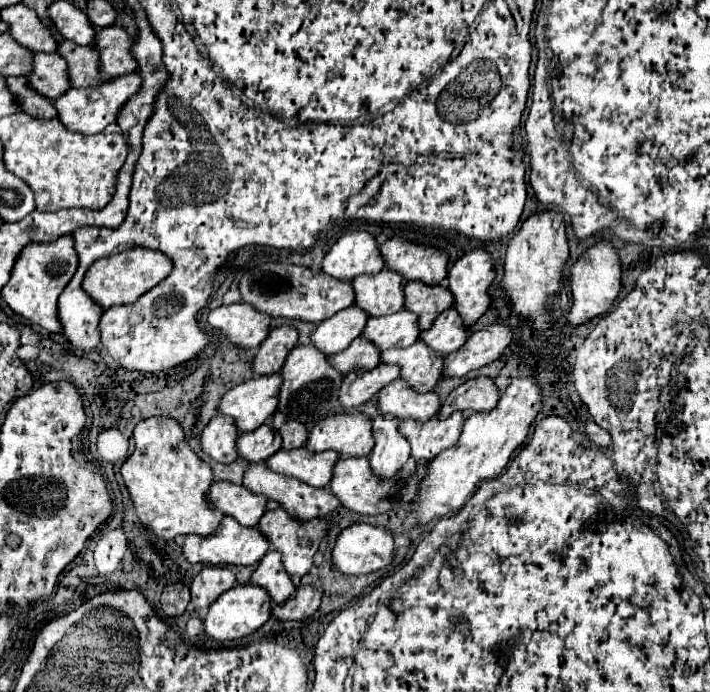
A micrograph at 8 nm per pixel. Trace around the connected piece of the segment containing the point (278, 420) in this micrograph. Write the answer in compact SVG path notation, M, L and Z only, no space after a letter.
M280 411L274 413L272 425L282 435L282 449L298 449L304 445L306 437L308 437L306 427L302 423L284 417L284 413L280 413Z

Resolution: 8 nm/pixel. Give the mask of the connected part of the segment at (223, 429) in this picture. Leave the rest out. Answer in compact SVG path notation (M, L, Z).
M216 415L210 419L210 423L204 427L200 437L202 449L206 455L210 455L218 463L232 463L236 453L236 427L232 425L230 417Z

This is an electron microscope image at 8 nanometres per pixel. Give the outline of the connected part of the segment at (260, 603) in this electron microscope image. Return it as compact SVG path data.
M236 585L228 593L224 593L224 597L216 601L216 605L208 609L208 615L204 619L204 631L210 639L218 643L240 639L260 629L268 621L270 609L272 609L272 599L264 589L260 589L258 585Z

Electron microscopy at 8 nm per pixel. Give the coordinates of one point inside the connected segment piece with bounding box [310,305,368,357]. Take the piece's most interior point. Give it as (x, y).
(335, 334)

